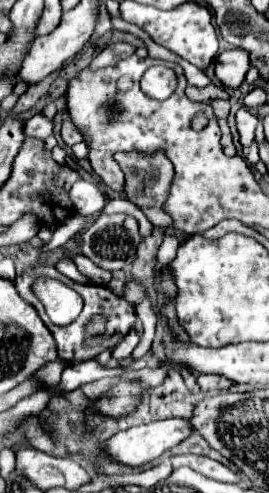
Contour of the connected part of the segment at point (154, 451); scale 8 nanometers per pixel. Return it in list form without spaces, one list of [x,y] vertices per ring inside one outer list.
[[[172,417],[172,419],[164,419],[164,421],[154,421],[154,423],[148,423],[148,425],[138,425],[138,427],[130,427],[126,431],[116,433],[112,439],[106,441],[104,453],[110,455],[112,459],[124,463],[124,465],[140,467],[144,463],[150,463],[150,461],[158,459],[162,453],[170,451],[172,447],[176,447],[178,443],[188,439],[192,433],[194,433],[194,427],[190,425],[188,419]]]

